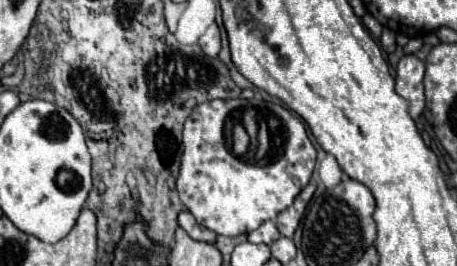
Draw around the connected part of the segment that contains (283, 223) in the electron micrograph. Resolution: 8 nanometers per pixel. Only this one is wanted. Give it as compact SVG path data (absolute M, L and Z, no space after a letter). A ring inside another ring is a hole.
M312 179L312 181L300 191L300 195L296 197L296 201L276 217L276 227L278 227L278 231L280 231L284 237L290 239L290 237L294 235L294 231L296 231L296 227L298 227L304 211L306 211L306 205L308 205L308 201L310 201L312 195L314 195L314 191L316 191L316 181Z

